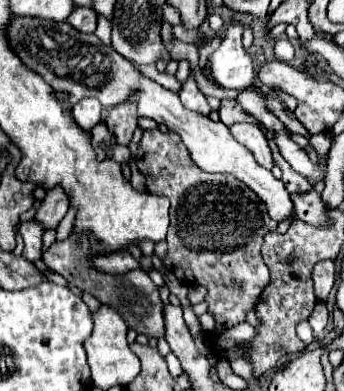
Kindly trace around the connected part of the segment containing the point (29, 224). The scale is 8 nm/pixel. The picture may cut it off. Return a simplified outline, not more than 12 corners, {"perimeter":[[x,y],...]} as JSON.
{"perimeter":[[38,221],[20,223],[22,255],[34,263],[42,257],[44,229]]}

